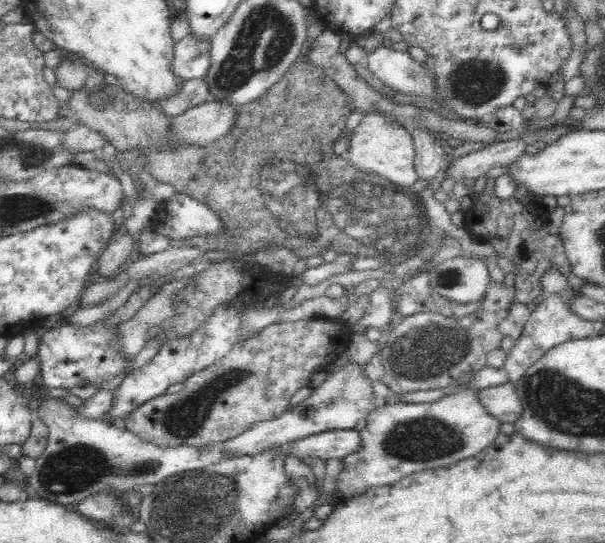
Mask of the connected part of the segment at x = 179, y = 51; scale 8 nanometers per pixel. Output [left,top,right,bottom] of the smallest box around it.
[171,36,210,80]

